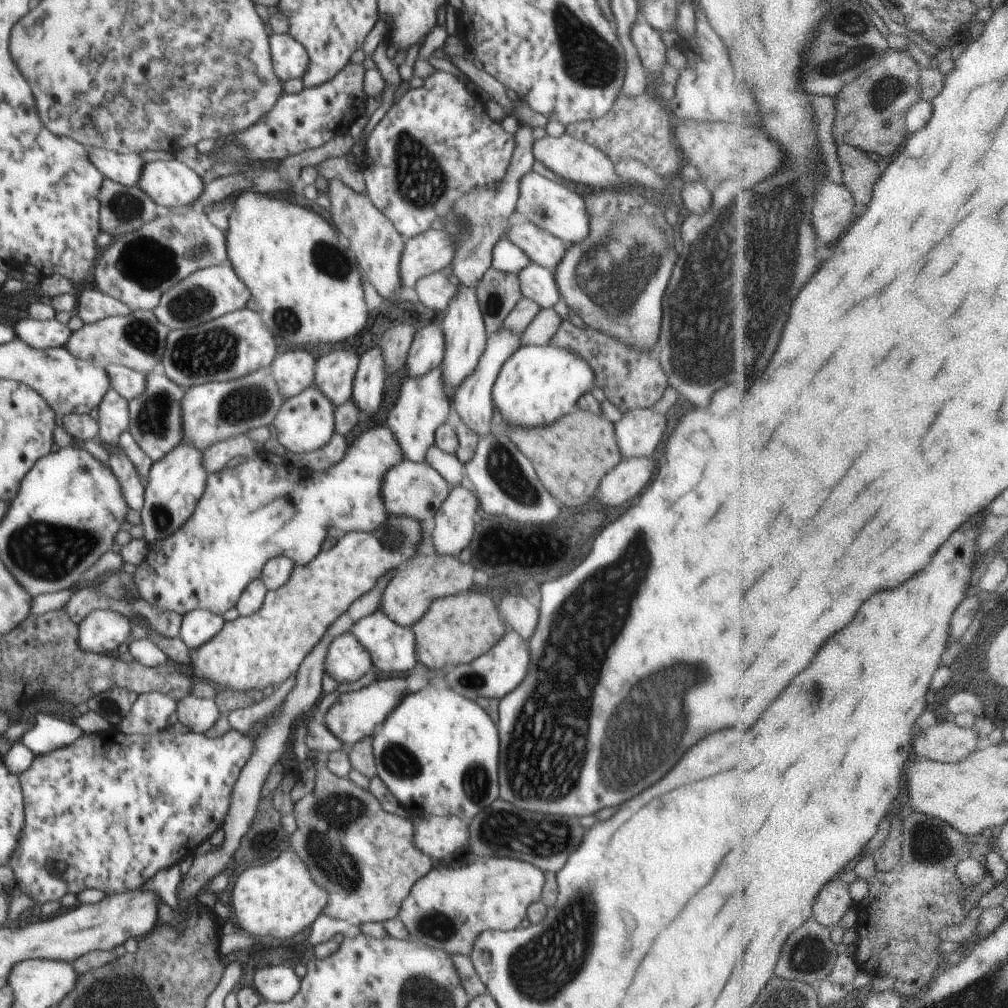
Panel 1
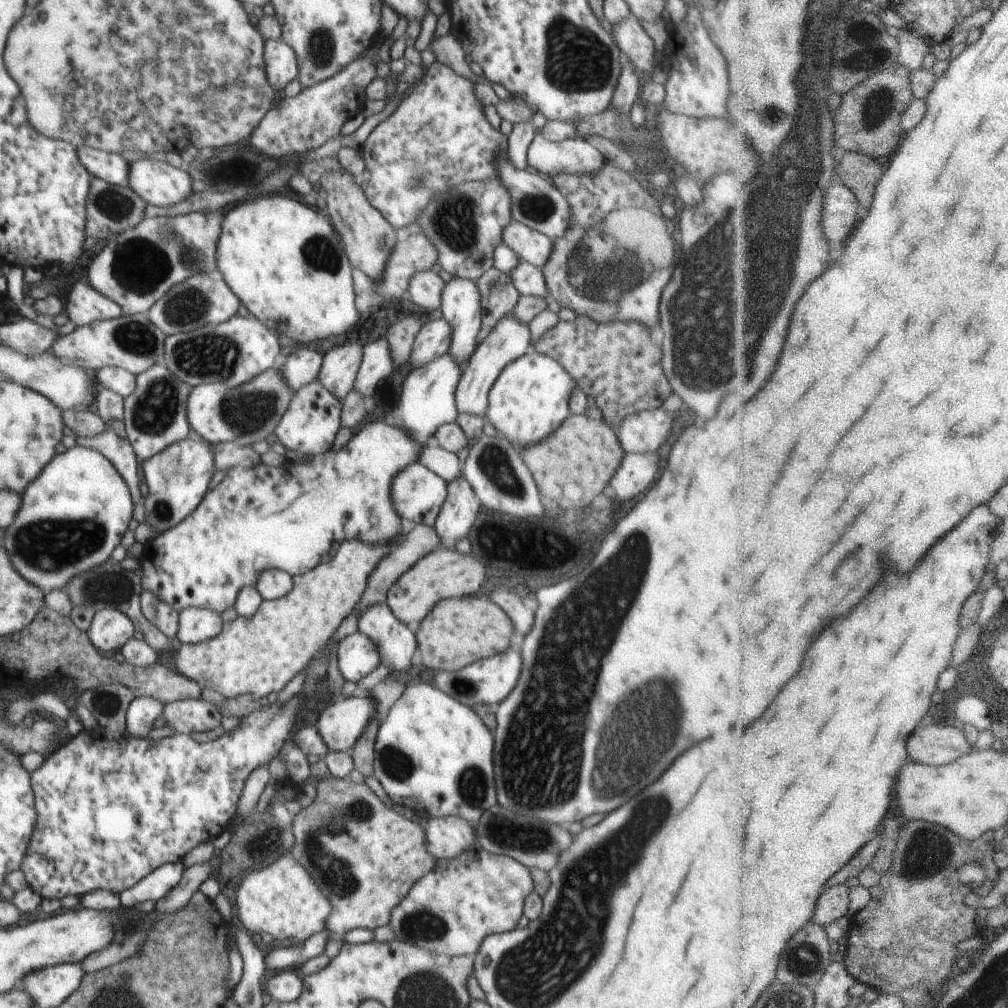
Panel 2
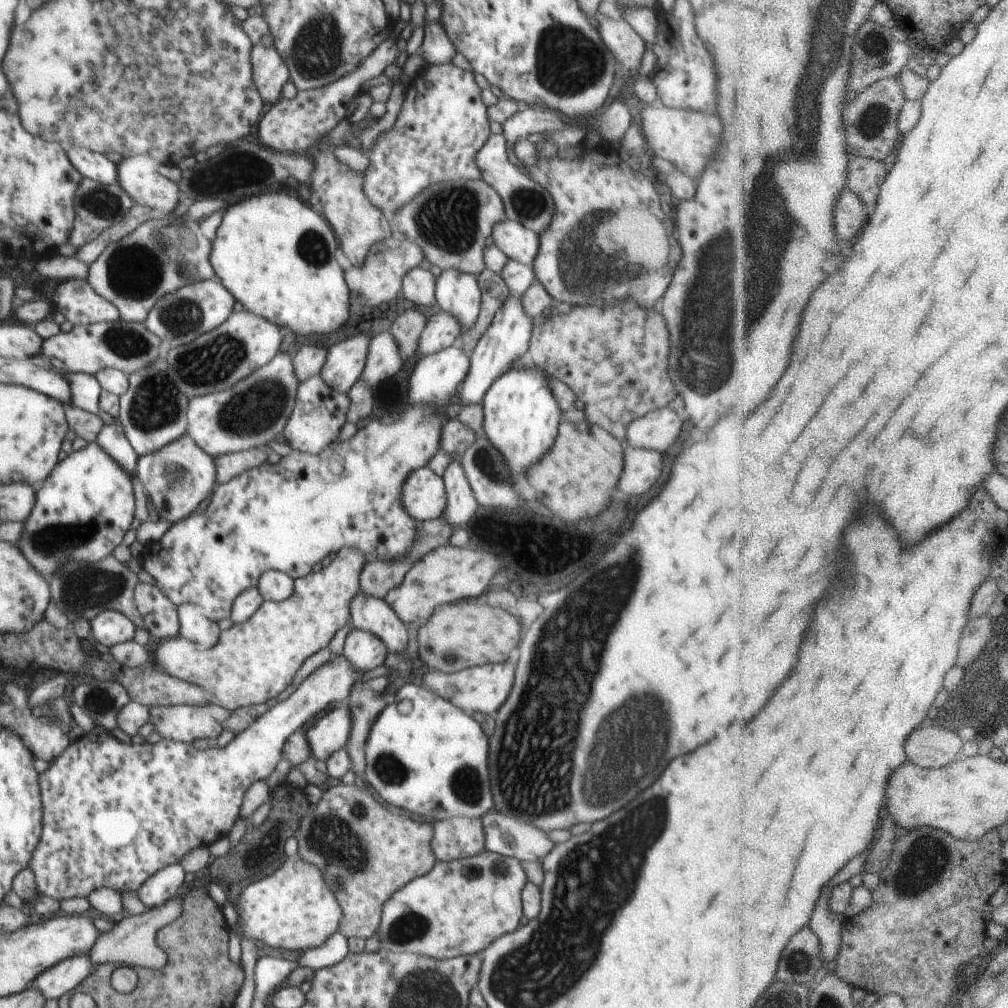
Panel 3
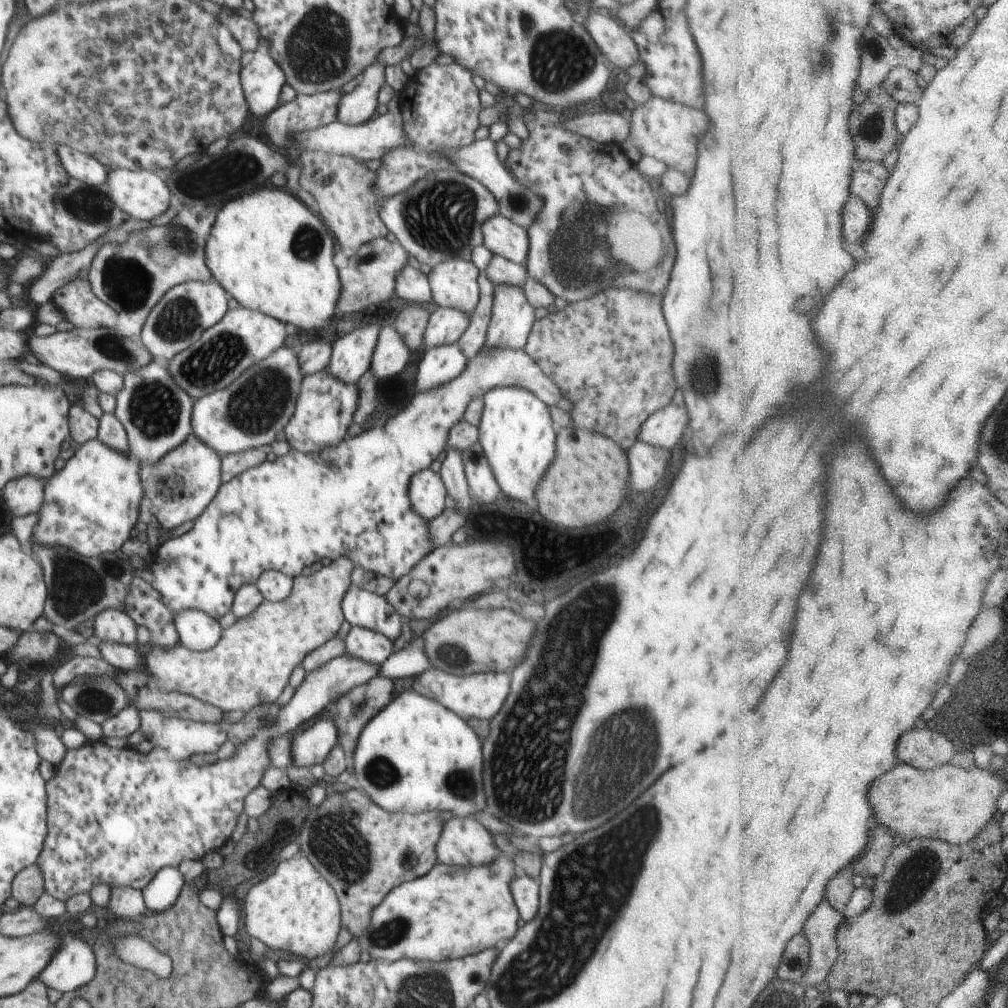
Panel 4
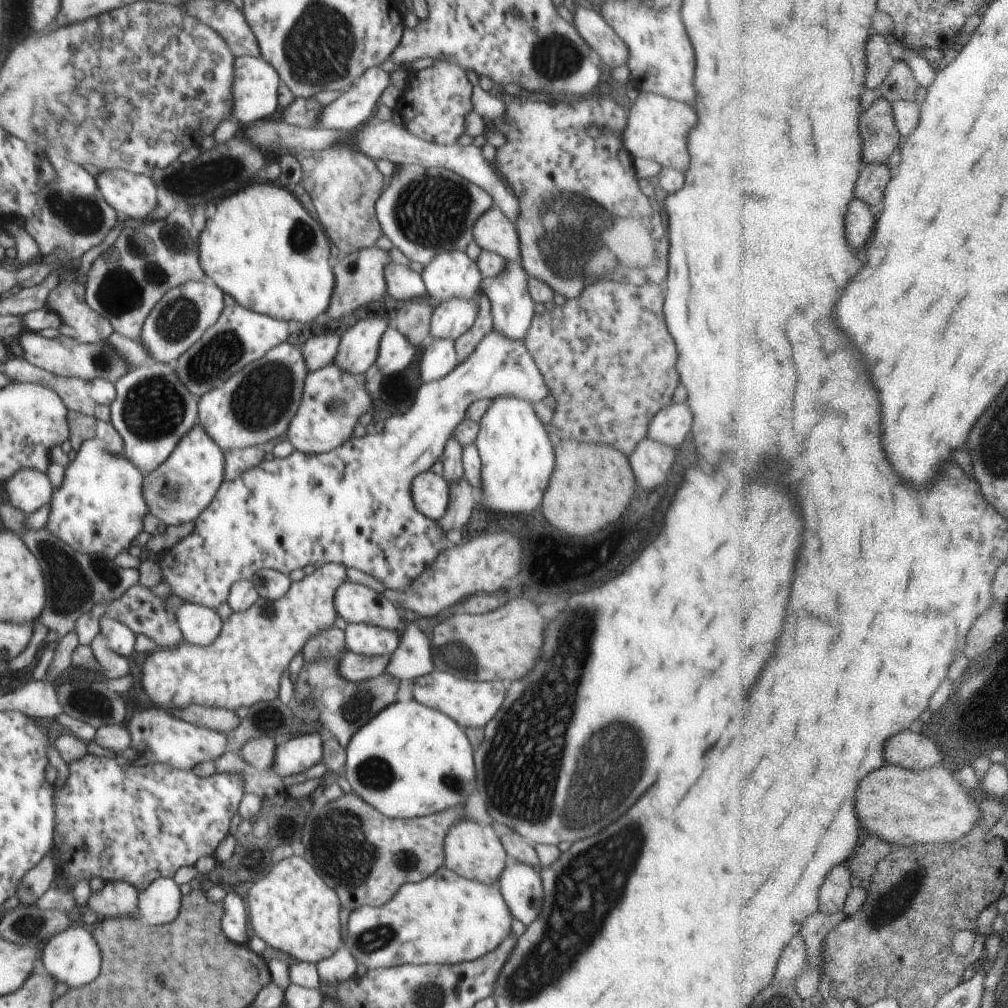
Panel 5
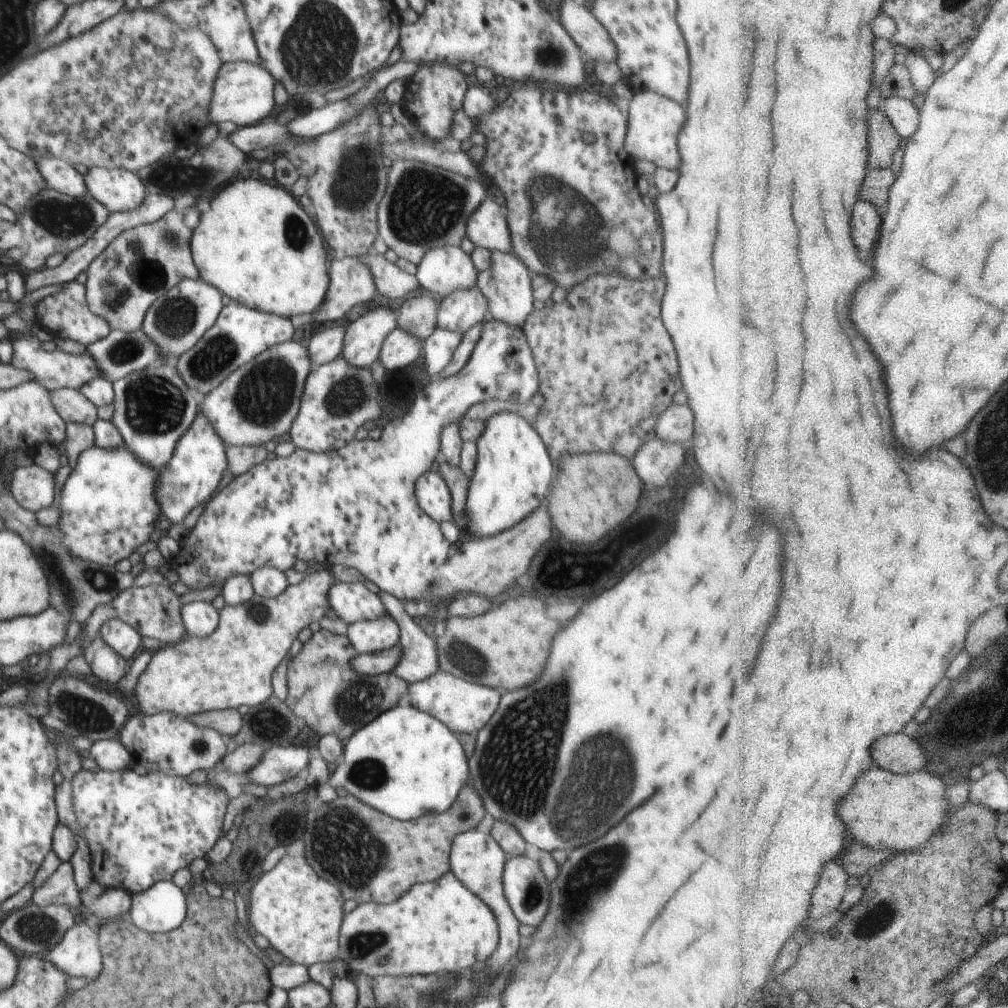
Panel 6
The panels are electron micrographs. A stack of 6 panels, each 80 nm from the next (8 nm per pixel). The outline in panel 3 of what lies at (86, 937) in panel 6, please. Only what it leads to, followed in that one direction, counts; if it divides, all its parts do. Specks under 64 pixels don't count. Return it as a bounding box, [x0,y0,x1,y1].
[31,954,95,1000]

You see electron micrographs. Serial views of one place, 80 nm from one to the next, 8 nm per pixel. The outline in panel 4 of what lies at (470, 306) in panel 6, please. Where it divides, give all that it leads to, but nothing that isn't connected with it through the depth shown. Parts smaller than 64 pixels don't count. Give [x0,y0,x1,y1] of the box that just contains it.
[423,307,471,350]

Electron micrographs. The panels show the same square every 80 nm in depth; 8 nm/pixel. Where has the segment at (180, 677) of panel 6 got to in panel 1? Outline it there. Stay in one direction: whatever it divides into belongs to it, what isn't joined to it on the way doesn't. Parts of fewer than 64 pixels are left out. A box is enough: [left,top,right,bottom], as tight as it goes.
[190,515,423,691]

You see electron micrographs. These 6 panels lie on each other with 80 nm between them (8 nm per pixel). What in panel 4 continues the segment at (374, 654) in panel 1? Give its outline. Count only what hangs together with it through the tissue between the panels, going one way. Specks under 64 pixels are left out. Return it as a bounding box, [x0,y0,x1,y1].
[342,584,402,641]

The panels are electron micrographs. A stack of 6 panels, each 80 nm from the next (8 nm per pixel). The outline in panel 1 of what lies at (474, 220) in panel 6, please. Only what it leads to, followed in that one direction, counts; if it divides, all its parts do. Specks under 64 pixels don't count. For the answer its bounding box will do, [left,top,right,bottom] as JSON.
[506,212,569,270]

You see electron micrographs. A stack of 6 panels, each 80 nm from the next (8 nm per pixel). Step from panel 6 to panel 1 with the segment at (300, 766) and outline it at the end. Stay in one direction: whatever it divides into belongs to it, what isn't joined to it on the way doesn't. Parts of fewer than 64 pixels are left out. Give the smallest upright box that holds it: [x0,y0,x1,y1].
[325,680,407,750]

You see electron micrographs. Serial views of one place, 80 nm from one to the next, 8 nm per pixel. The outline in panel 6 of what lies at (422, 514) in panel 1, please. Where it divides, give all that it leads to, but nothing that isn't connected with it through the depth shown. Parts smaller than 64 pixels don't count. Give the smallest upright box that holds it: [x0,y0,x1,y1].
[415,471,453,523]

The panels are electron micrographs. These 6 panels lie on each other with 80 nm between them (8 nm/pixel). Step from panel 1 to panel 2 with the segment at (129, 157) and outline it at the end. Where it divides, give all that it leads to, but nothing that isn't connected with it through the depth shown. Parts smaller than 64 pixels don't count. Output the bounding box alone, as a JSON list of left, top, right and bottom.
[78,148,129,187]

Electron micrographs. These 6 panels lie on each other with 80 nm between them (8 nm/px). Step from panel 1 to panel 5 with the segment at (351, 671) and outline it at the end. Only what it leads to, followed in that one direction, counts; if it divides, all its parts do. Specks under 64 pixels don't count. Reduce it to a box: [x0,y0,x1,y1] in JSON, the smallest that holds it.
[345,622,399,657]

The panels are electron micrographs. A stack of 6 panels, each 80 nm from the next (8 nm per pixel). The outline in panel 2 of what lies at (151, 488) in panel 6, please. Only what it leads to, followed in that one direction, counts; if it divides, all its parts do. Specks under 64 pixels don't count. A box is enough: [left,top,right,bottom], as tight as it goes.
[2,445,133,594]

